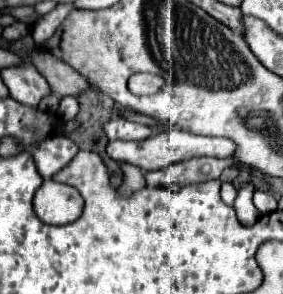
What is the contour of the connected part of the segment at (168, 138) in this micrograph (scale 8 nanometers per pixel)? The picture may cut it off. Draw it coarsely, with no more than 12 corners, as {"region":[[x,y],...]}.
{"region":[[162,131],[110,141],[108,157],[144,171],[192,157],[232,157],[230,139]]}

